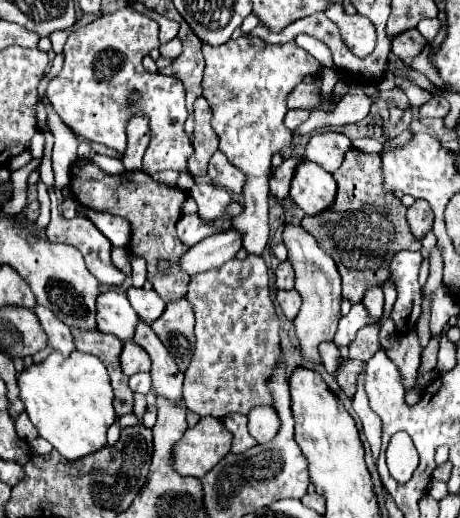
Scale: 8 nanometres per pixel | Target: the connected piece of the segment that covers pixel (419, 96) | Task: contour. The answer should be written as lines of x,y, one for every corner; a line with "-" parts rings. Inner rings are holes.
395,75
395,84
405,90
409,103
415,107
421,107
432,98
432,95
412,82
406,82
400,75

